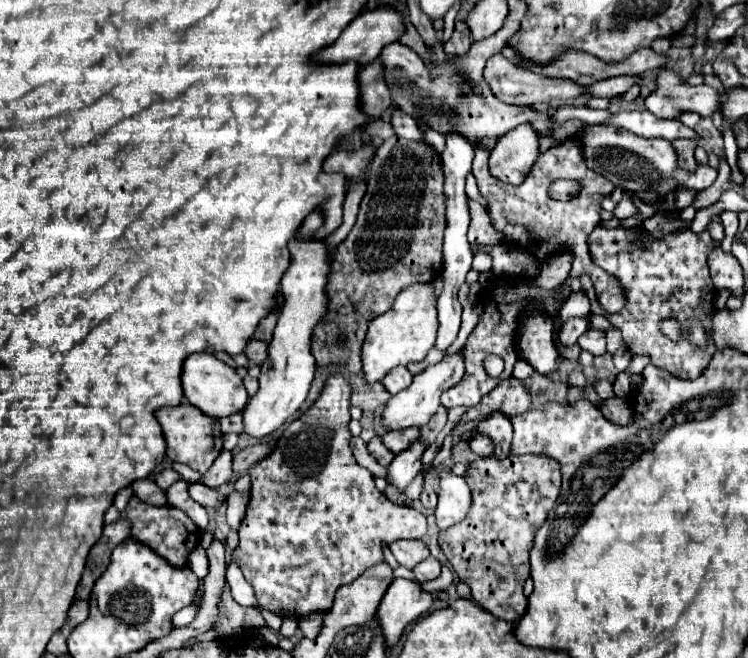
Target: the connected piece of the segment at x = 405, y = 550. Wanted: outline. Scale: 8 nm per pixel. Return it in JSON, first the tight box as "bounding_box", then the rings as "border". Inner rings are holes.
{"bounding_box":[390,539,430,569],"border":[[[422,539],[394,541],[394,543],[390,543],[390,549],[392,549],[396,561],[406,569],[414,569],[420,561],[424,561],[430,555],[430,551]]]}

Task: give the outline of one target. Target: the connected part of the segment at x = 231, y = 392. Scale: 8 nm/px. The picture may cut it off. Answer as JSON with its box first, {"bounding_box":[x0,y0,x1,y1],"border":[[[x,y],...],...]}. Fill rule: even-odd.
{"bounding_box":[182,353,248,419],"border":[[[196,353],[186,359],[184,371],[182,371],[182,387],[184,387],[184,397],[188,399],[188,403],[192,403],[204,415],[214,419],[242,413],[248,401],[248,393],[244,389],[242,377],[230,365],[216,359],[212,353]]]}

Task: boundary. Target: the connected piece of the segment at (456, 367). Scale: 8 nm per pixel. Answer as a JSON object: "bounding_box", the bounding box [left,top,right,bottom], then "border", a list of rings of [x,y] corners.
{"bounding_box":[382,351,464,429],"border":[[[456,351],[454,355],[444,355],[440,363],[426,367],[422,373],[418,373],[412,379],[412,385],[404,391],[400,391],[398,395],[390,397],[384,415],[382,415],[382,423],[388,425],[390,429],[406,429],[406,427],[424,427],[438,411],[440,407],[440,395],[446,389],[452,389],[460,379],[464,377],[464,355],[462,351]]]}

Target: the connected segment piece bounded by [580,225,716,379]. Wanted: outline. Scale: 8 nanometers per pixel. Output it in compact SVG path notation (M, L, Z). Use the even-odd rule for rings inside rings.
M598 225L592 231L592 235L588 237L590 257L600 269L614 275L620 281L620 285L624 287L626 305L622 307L620 313L606 313L598 303L590 277L582 275L580 281L582 281L584 293L590 299L592 313L604 315L612 325L620 327L624 341L634 355L646 353L646 355L650 355L650 359L656 367L664 367L666 371L670 371L672 375L676 375L680 379L696 379L706 369L710 357L716 351L710 333L708 333L706 349L694 349L686 337L682 337L682 341L676 341L676 343L672 343L670 339L664 339L664 335L660 335L658 321L664 317L676 317L680 323L686 323L688 319L696 317L696 319L704 321L704 327L708 331L710 311L706 311L702 307L702 293L704 293L704 287L708 291L708 287L712 283L708 263L706 263L708 251L712 251L712 247L714 245L712 245L712 237L708 231L702 231L702 233L678 231L678 233L666 235L664 239L658 241L646 231L634 233L624 227L606 229L606 227ZM628 235L644 239L646 249L630 245L626 239ZM680 369L682 369L682 373L680 373Z

